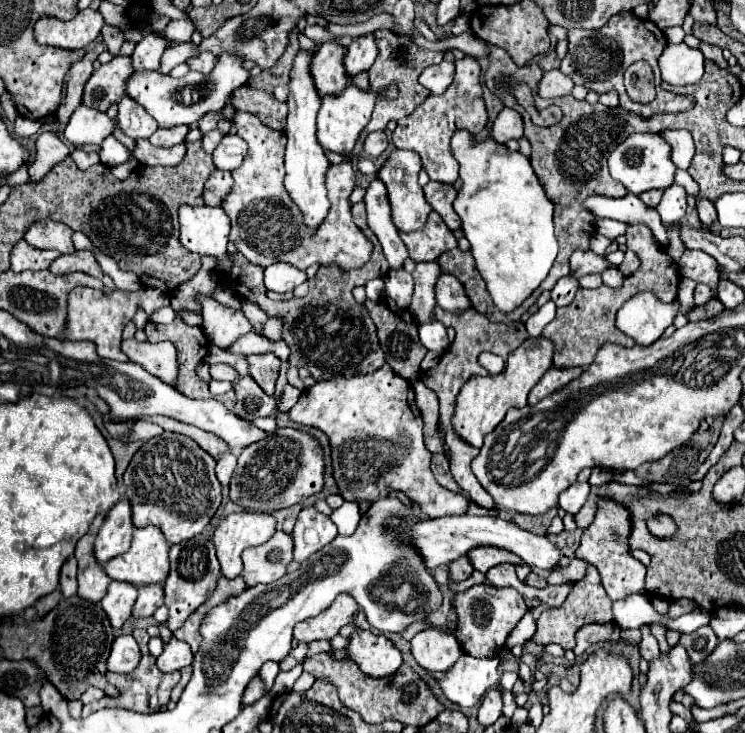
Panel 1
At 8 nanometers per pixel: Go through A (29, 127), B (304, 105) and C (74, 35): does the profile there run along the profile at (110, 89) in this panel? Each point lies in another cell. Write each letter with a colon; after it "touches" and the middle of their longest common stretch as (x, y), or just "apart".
A: apart
B: apart
C: apart

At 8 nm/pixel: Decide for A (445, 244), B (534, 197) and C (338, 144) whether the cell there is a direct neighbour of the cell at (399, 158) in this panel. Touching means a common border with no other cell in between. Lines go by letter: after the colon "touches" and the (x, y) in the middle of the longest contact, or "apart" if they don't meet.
A: touches (416, 229)
B: apart
C: apart

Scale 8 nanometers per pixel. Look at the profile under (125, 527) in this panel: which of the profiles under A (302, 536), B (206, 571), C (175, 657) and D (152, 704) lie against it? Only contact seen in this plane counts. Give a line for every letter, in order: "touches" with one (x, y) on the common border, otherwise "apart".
A: apart
B: apart
C: apart
D: apart

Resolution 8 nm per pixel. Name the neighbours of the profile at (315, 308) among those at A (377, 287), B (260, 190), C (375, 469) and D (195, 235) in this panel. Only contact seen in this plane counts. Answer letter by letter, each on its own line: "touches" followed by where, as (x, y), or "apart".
A: touches (373, 278)
B: touches (366, 236)
C: touches (351, 376)
D: touches (230, 265)

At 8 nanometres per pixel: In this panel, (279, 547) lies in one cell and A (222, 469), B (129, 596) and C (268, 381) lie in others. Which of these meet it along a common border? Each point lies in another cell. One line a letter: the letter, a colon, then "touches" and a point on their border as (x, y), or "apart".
A: apart
B: apart
C: apart

